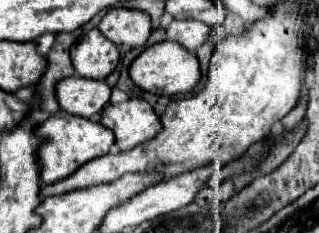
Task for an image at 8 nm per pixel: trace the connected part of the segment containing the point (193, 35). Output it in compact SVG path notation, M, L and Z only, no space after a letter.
M172 20L166 28L168 40L174 40L188 48L190 52L196 52L212 34L212 28L198 20Z

